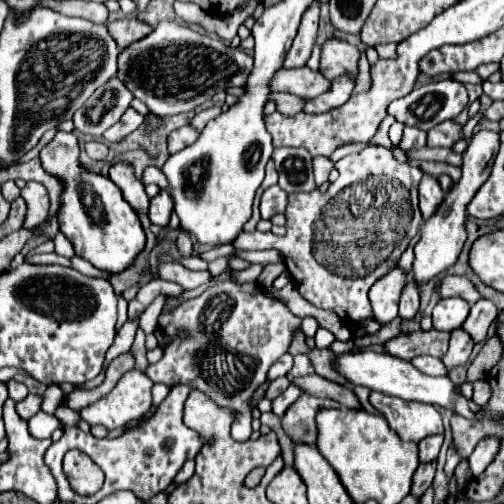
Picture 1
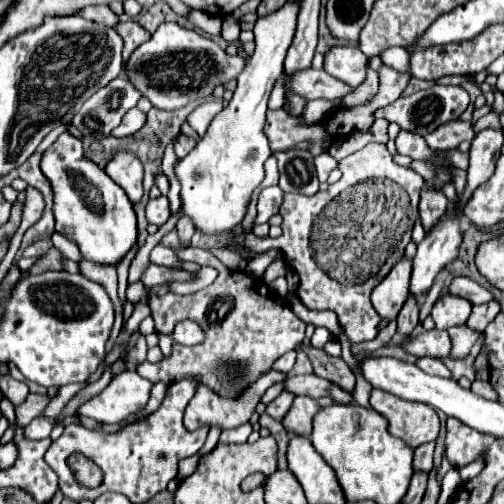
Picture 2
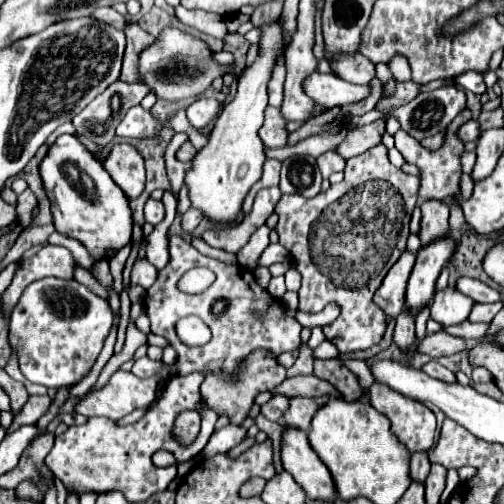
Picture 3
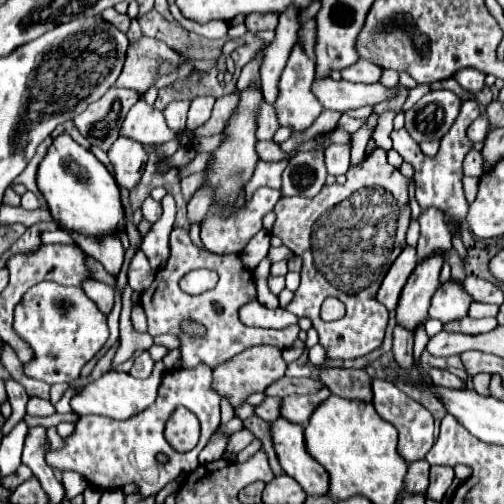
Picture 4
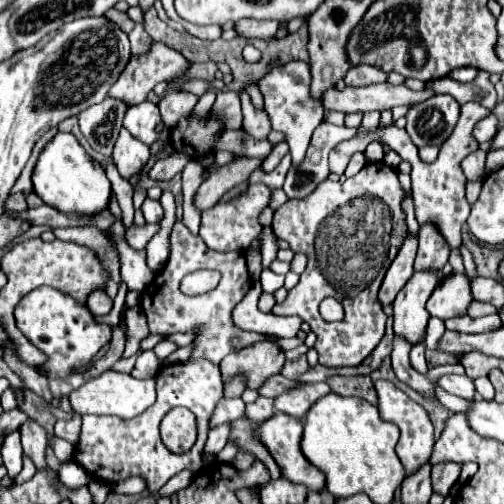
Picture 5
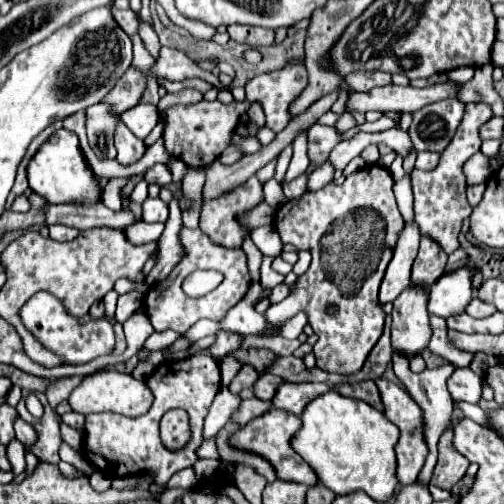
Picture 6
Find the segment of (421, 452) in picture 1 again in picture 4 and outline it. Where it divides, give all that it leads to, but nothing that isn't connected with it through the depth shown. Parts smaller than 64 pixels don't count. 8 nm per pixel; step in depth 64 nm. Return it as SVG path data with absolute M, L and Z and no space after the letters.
M426 460L412 462L408 466L408 474L404 478L404 492L424 496L428 490L428 470L430 470L430 464Z

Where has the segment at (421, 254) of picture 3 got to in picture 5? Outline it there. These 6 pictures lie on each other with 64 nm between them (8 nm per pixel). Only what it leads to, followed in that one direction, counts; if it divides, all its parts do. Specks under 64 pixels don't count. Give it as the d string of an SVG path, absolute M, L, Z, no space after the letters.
M416 272L394 300L394 334L404 336L412 346L424 340L430 318L426 302L438 282L436 272Z

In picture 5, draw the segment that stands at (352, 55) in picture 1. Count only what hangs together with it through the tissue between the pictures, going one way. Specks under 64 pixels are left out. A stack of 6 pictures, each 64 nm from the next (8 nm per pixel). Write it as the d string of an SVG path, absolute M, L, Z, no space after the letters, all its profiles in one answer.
M368 64L350 68L344 78L344 82L348 86L368 86L368 84L378 84L378 82L386 82L386 80L388 80L386 72L382 72L380 68L372 68Z

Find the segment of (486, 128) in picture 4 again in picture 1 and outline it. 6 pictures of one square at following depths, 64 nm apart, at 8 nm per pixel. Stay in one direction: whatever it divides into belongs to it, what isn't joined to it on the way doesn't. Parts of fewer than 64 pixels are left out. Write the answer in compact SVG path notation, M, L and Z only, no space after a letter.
M446 120L442 124L438 124L436 128L430 130L428 134L428 146L442 146L442 148L452 148L458 140L462 140L462 126L456 124L454 120Z

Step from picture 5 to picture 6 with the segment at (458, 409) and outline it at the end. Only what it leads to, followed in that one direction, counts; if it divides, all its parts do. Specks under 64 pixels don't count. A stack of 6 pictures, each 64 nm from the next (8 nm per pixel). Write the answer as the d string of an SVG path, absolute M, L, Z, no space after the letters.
M453 401L454 404L458 405L461 410L463 410L464 414L481 425L482 427L491 428L491 425L489 424L487 420L487 414L486 412L480 408L478 405L470 404L467 402L455 402Z

